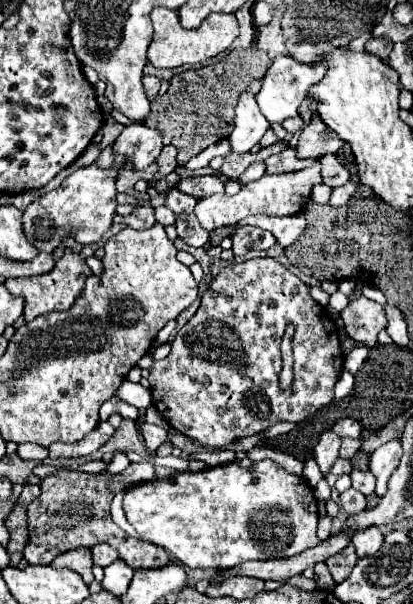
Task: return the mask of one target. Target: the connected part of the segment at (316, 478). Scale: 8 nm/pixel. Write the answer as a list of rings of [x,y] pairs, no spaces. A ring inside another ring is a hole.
[[[311,451],[307,453],[307,457],[305,457],[303,463],[305,463],[305,467],[303,467],[303,477],[309,481],[311,487],[315,487],[315,485],[323,479],[323,475],[321,475],[321,471],[319,471],[319,467],[317,467],[317,461],[315,461],[315,457],[313,457]]]

